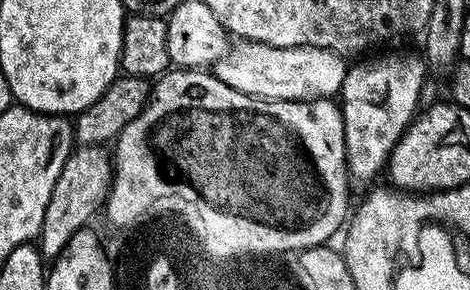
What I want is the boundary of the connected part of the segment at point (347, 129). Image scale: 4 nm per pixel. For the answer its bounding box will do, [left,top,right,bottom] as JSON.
[338,56,426,182]

